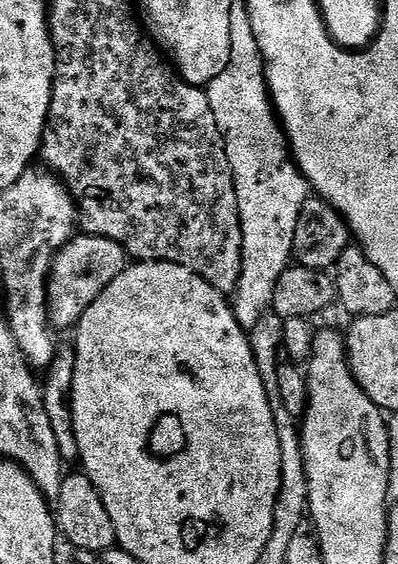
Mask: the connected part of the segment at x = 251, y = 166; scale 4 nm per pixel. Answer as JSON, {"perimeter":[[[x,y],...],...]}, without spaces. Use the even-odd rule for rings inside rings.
{"perimeter":[[[233,23],[232,50],[239,55],[229,64],[227,74],[218,81],[218,87],[228,92],[224,93],[226,99],[234,106],[230,106],[230,116],[219,116],[216,126],[222,133],[222,142],[232,142],[230,146],[224,146],[224,153],[228,155],[232,176],[236,179],[244,239],[244,269],[240,271],[240,283],[234,293],[234,311],[236,321],[250,330],[264,319],[273,303],[277,285],[293,263],[294,240],[304,203],[310,198],[310,185],[295,159],[286,158],[284,154],[290,145],[282,144],[282,137],[286,134],[278,134],[282,126],[274,126],[272,122],[278,113],[267,88],[264,66],[258,66],[260,47],[252,33],[251,23],[243,23]],[[250,50],[255,51],[256,60],[250,58]]]}

